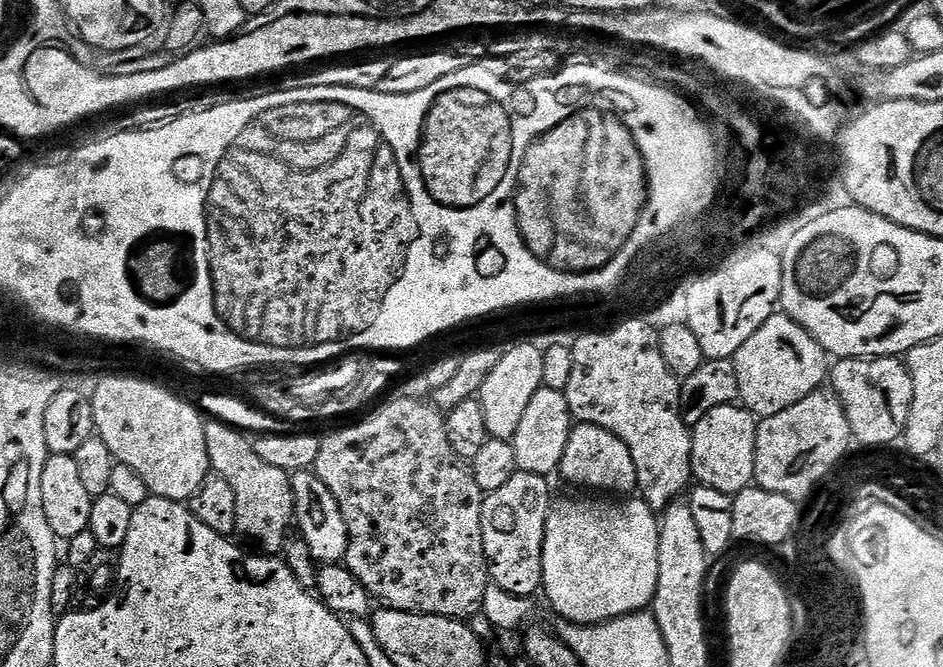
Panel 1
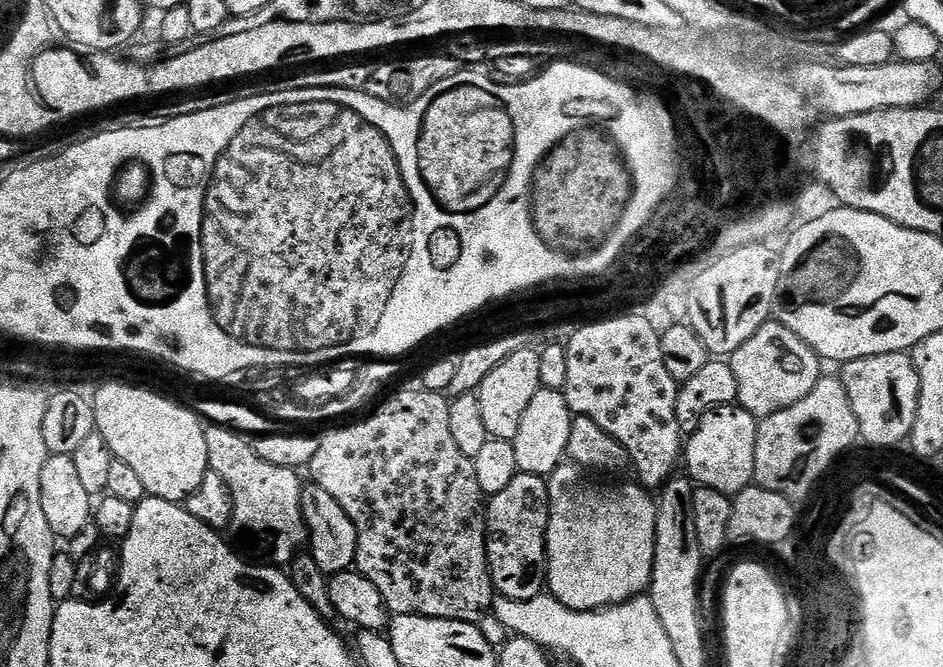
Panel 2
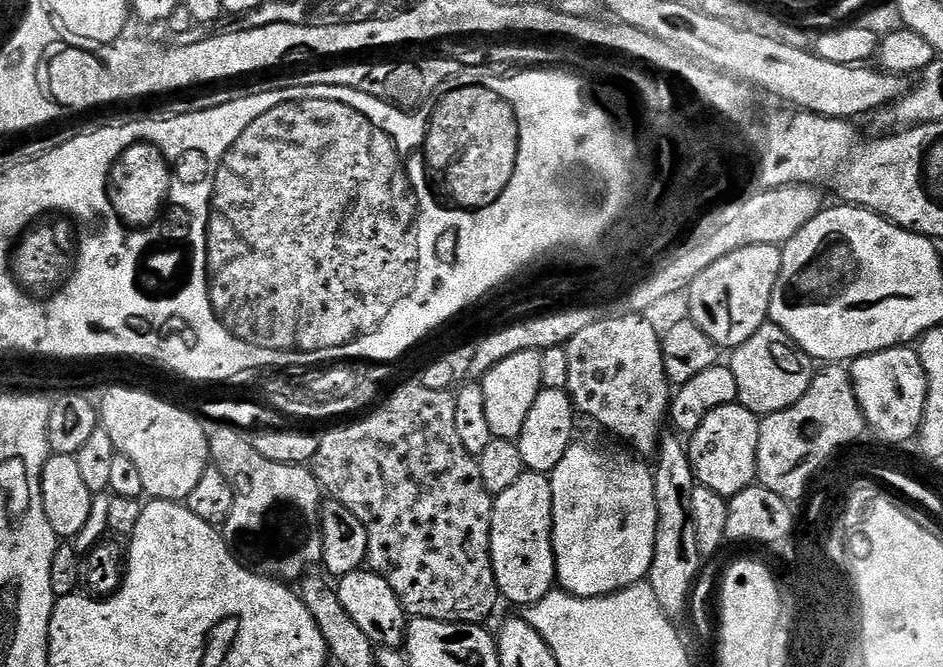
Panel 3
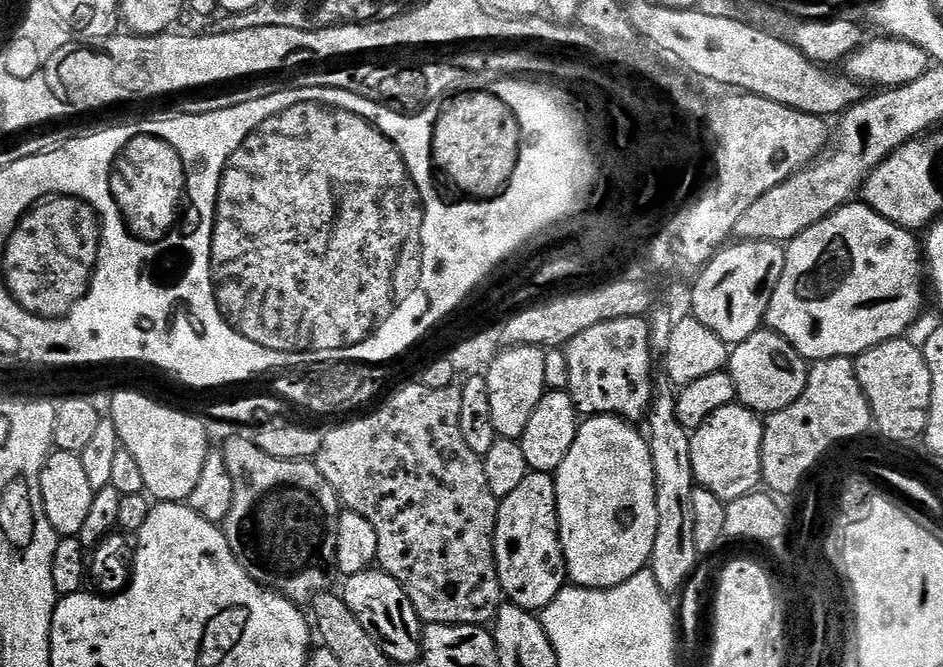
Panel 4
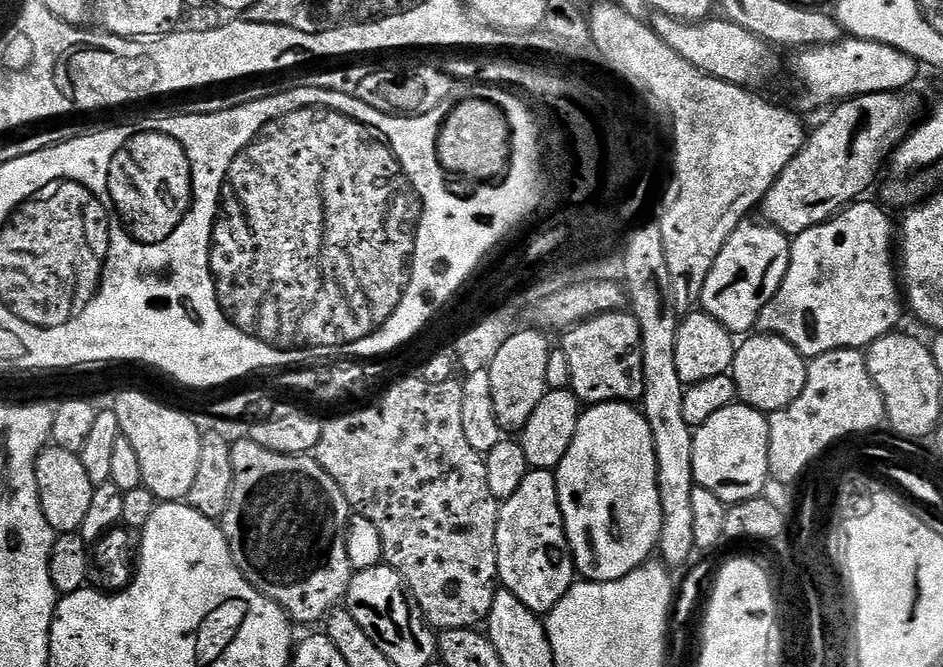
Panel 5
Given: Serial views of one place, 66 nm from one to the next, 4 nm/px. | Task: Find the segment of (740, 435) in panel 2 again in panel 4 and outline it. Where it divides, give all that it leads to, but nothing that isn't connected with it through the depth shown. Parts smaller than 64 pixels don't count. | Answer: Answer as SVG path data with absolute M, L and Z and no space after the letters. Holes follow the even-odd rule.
M739 402L722 406L722 410L710 414L710 418L706 418L706 422L702 422L702 426L691 433L690 462L694 466L694 478L697 485L710 490L710 494L718 494L718 498L722 498L725 502L757 491L762 484L760 471L762 470L763 437L764 425L761 417Z

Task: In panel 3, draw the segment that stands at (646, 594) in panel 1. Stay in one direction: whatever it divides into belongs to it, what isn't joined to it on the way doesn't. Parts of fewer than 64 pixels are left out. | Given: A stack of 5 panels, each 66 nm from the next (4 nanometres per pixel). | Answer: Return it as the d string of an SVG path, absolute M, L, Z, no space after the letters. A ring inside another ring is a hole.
M577 439L550 474L556 582L571 596L612 596L641 583L652 569L658 530L653 469L620 448Z

